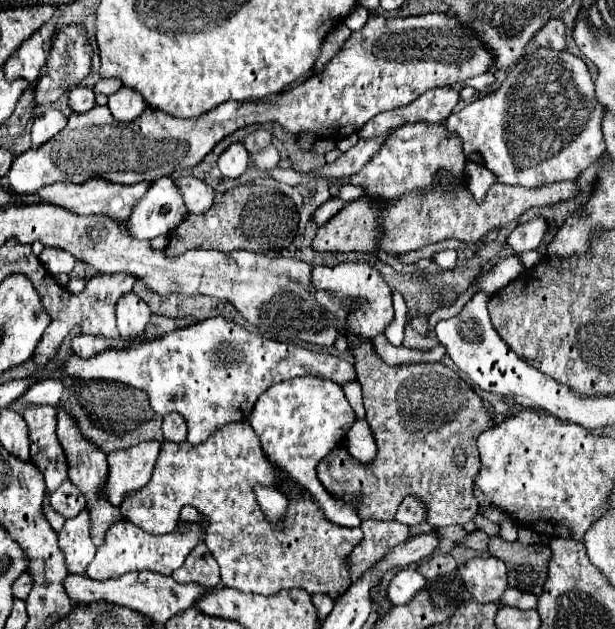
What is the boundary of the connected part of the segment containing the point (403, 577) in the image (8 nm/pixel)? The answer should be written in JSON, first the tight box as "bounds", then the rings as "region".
{"bounds":[388,568,426,606],"region":[[[402,568],[388,584],[388,596],[394,606],[408,604],[418,590],[426,586],[426,578],[414,568]]]}

